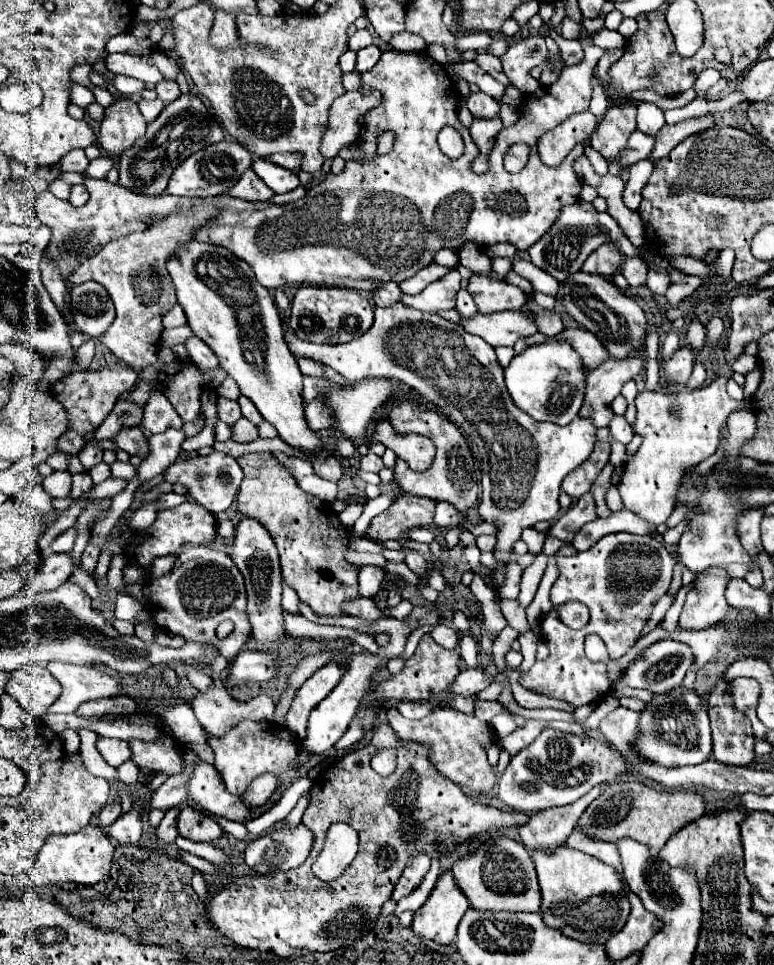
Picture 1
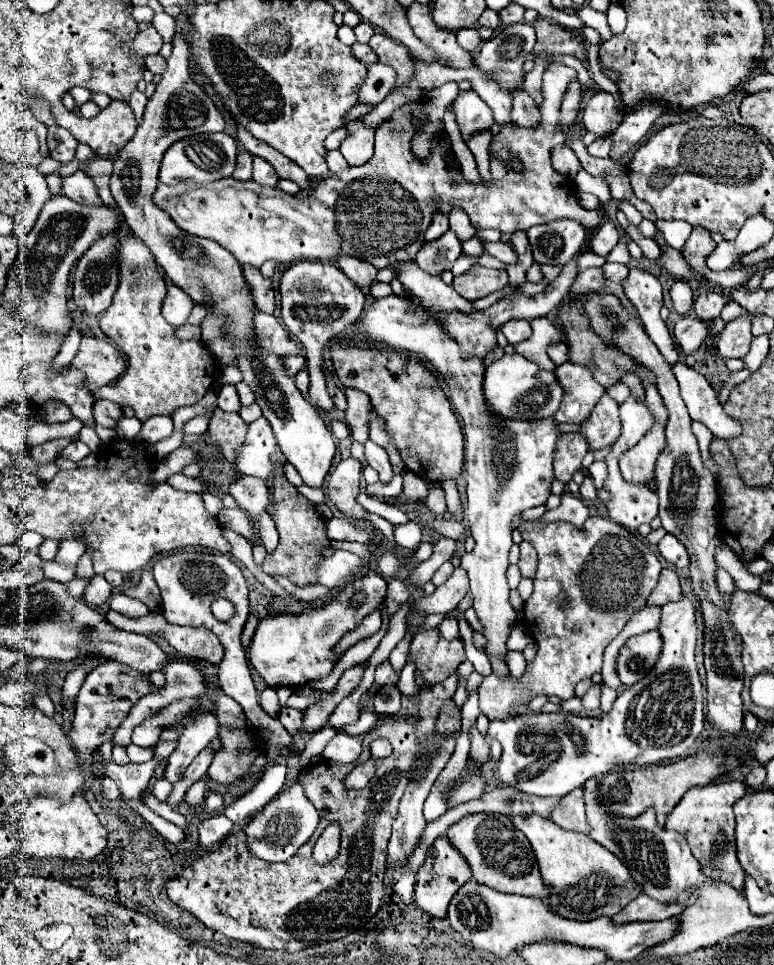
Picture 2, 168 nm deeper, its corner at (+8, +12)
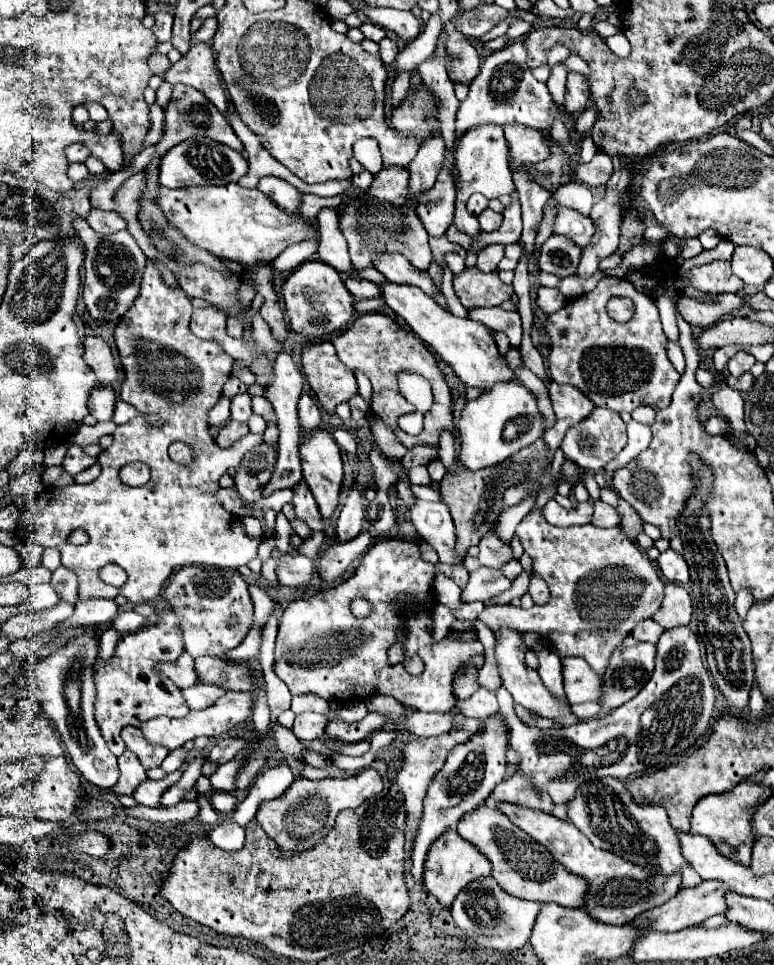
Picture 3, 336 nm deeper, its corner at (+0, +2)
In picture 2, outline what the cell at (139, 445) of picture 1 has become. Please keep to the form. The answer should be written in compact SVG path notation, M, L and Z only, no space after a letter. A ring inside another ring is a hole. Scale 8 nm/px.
M110 400L94 402L94 420L104 428L114 428L116 422L120 420L120 414L122 414L122 408L116 402L110 402Z

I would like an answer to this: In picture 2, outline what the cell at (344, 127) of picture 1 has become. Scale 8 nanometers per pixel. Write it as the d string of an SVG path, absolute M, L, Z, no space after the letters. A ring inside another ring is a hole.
M372 64L368 66L368 76L360 88L360 102L362 104L380 104L386 94L394 88L394 80L396 80L396 72L392 66L388 64Z

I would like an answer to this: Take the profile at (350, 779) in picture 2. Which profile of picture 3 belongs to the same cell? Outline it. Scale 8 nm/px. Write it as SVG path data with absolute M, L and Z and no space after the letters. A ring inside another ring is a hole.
M364 770L358 776L342 778L342 780L294 780L294 784L276 800L268 800L260 806L256 820L262 826L262 830L272 838L282 854L282 858L294 858L302 852L312 850L318 842L324 840L324 836L330 832L330 818L334 826L334 818L344 808L356 808L358 804L366 802L368 798L380 794L384 788L382 776L376 770Z

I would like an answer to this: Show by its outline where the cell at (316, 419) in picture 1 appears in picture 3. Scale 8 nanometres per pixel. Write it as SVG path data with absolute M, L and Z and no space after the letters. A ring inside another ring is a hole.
M312 260L300 264L284 282L282 294L284 294L286 314L290 318L290 328L296 334L306 336L308 340L326 340L330 336L338 336L354 322L356 316L354 298L346 290L340 274L324 262Z

